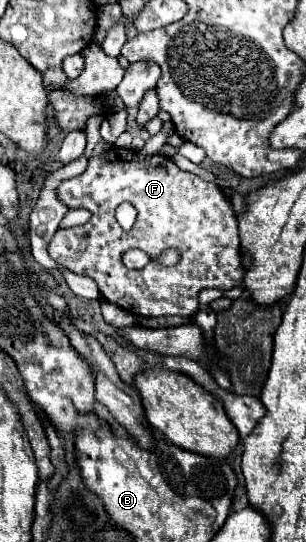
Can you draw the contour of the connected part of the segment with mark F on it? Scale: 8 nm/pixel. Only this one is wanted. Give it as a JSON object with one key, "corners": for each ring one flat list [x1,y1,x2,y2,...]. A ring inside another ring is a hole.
{"corners":[[112,147,102,155,90,157,82,175,62,181,58,197,68,207,88,209,92,217,86,225,58,229,48,245,50,257,78,275,92,277,104,299,132,315,190,317,198,309,198,293,202,289,226,291,242,283,244,265,230,199,218,185,182,171,162,153,144,155,142,151],[122,201,130,201,138,211,130,233,114,217],[132,247,150,255,150,263,144,269,130,271,122,265,122,253],[170,247,178,249,182,259,174,267,158,265,156,257]]}

